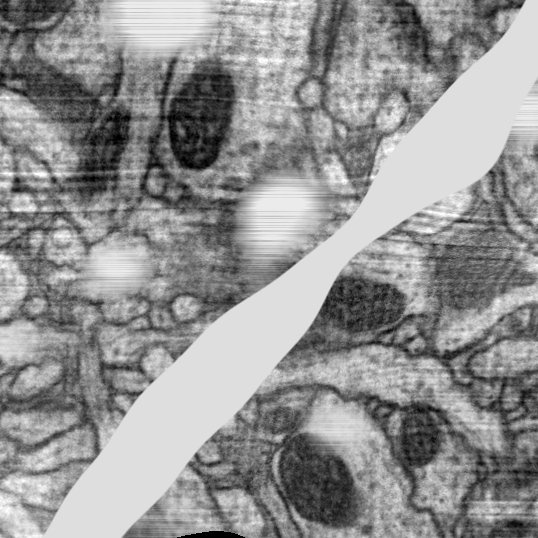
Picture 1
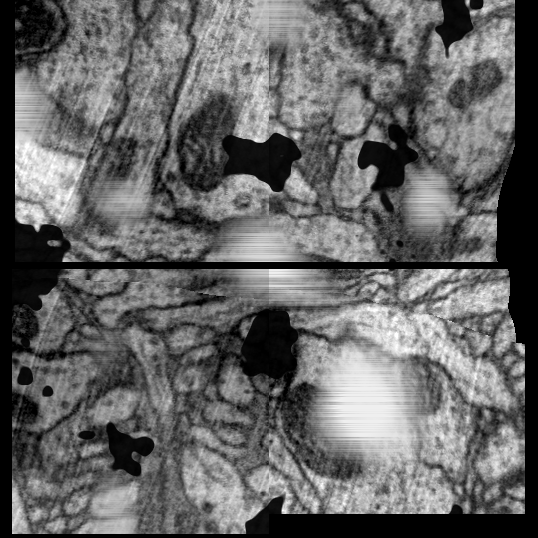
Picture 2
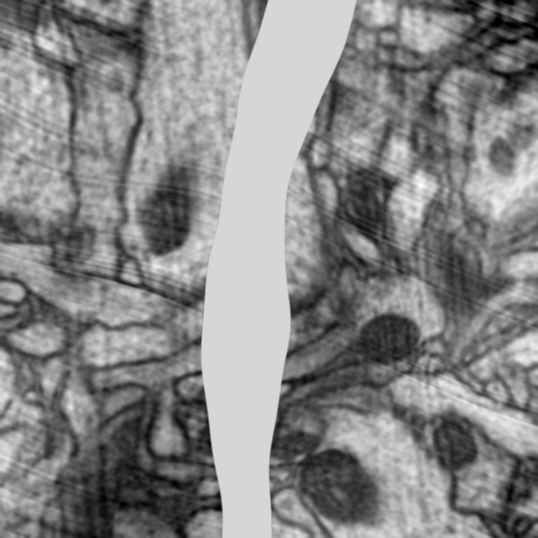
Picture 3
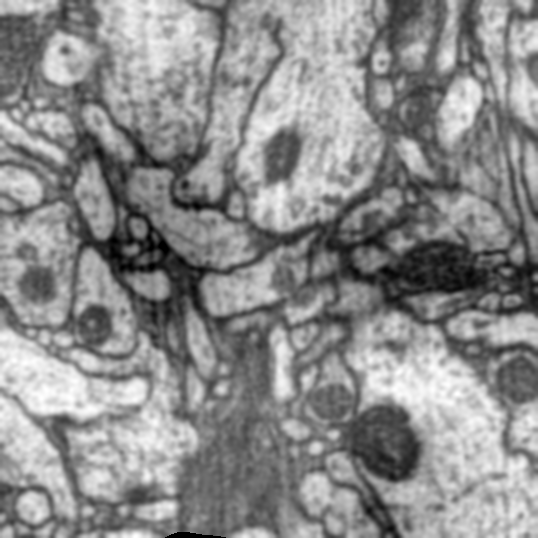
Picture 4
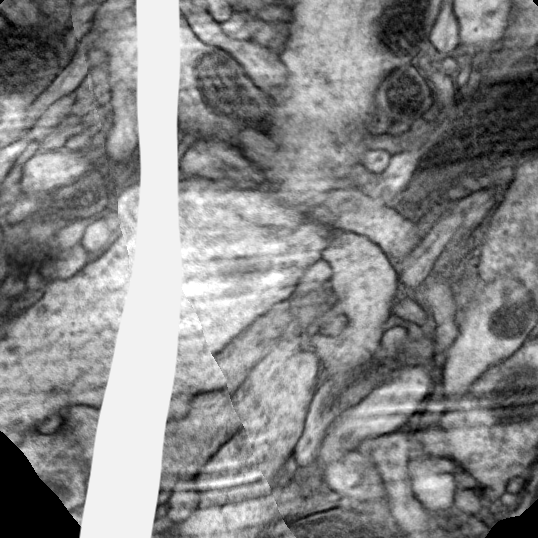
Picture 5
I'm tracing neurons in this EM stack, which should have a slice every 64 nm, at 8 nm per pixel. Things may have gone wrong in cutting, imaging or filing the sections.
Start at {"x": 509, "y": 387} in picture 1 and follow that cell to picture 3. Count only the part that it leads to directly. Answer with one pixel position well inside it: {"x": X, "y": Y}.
{"x": 514, "y": 379}

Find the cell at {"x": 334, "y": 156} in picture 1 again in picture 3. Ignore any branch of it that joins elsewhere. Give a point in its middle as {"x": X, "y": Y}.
{"x": 363, "y": 248}

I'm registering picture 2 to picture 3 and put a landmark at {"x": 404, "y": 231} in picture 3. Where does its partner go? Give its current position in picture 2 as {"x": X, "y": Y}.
{"x": 354, "y": 184}

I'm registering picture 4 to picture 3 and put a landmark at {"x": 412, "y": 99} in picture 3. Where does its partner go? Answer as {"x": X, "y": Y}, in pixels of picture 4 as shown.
{"x": 455, "y": 11}

